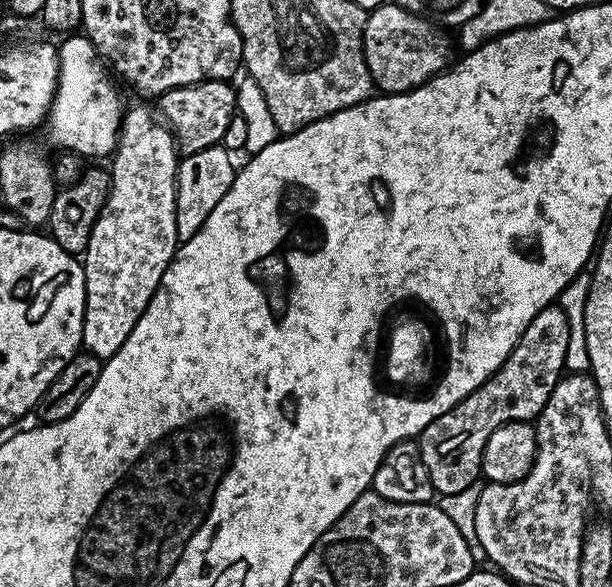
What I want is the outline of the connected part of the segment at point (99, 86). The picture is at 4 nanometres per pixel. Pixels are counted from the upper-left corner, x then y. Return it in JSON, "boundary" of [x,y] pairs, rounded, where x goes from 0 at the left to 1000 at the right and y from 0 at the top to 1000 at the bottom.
{"boundary":[[[124,61],[109,63],[114,66],[95,78],[98,145],[92,148],[85,186],[75,203],[78,235],[100,257],[118,257],[145,271],[175,271],[194,244],[204,182],[196,181],[196,160],[183,141],[185,128],[149,68],[118,63]]]}

